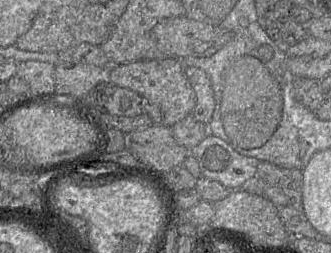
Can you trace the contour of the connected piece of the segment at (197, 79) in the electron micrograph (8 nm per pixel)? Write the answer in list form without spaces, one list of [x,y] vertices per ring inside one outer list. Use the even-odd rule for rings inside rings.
[[[184,67],[184,73],[196,95],[192,116],[207,125],[212,118],[215,104],[211,80],[205,71],[197,67]]]

